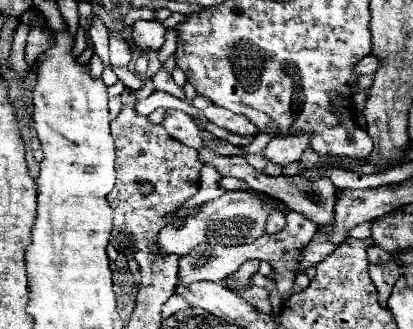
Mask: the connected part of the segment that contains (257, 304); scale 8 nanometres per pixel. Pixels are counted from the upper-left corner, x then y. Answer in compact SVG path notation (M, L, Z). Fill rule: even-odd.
M247 287L243 289L243 293L239 293L245 297L247 303L251 303L257 311L261 313L271 313L271 303L269 303L269 297L267 297L267 291L261 289L261 287Z

